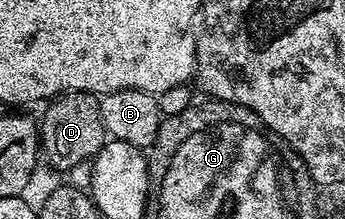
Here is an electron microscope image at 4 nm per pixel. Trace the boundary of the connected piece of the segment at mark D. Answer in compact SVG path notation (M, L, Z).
M74 92L61 94L43 107L42 118L42 154L56 170L72 170L95 158L97 152L104 147L106 135L102 124L100 100L95 94Z

